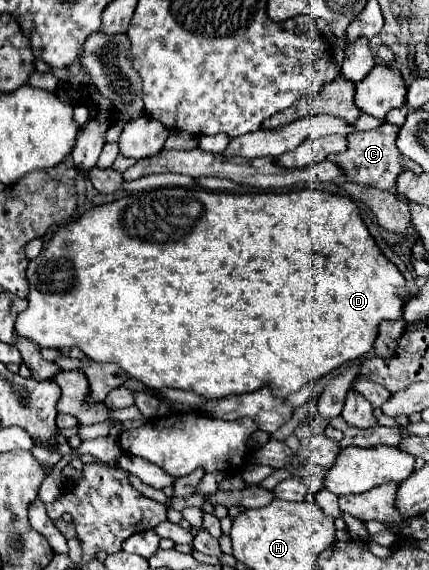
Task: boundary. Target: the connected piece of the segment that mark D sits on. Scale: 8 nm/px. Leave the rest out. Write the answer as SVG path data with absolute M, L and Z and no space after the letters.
M164 187L164 189L152 189L152 191L142 191L142 193L132 193L128 197L122 197L122 199L116 199L112 203L104 203L104 205L98 205L90 211L86 211L84 215L80 215L78 219L74 219L72 223L68 225L62 225L58 227L58 231L54 233L54 237L46 243L44 251L32 259L26 267L26 279L28 279L28 307L16 317L16 333L20 337L26 337L30 339L32 343L36 343L38 347L50 347L50 349L60 349L60 351L68 351L70 347L78 347L88 359L92 361L98 361L98 363L118 363L130 377L142 381L146 387L152 387L152 389L164 389L164 387L172 387L172 389L184 389L184 391L192 391L192 393L198 393L198 395L204 395L208 399L220 399L220 397L226 397L226 395L240 395L240 393L250 393L254 389L262 389L266 385L270 385L270 389L274 389L274 395L278 397L288 397L296 391L300 391L306 383L330 373L332 369L338 369L340 365L344 365L346 361L352 361L356 357L362 357L366 355L372 347L374 347L374 339L378 335L378 325L380 321L384 319L398 319L402 317L402 297L408 295L406 291L406 281L402 277L402 273L396 269L396 265L392 261L388 261L376 241L372 239L372 235L368 233L364 221L360 219L360 211L356 207L356 203L350 199L350 197L340 197L340 195L330 195L330 193L322 193L322 191L316 191L316 189L300 189L300 191L294 191L294 193L244 193L244 195L238 195L238 193L210 193L210 191L194 191L194 189L184 189L184 187Z

